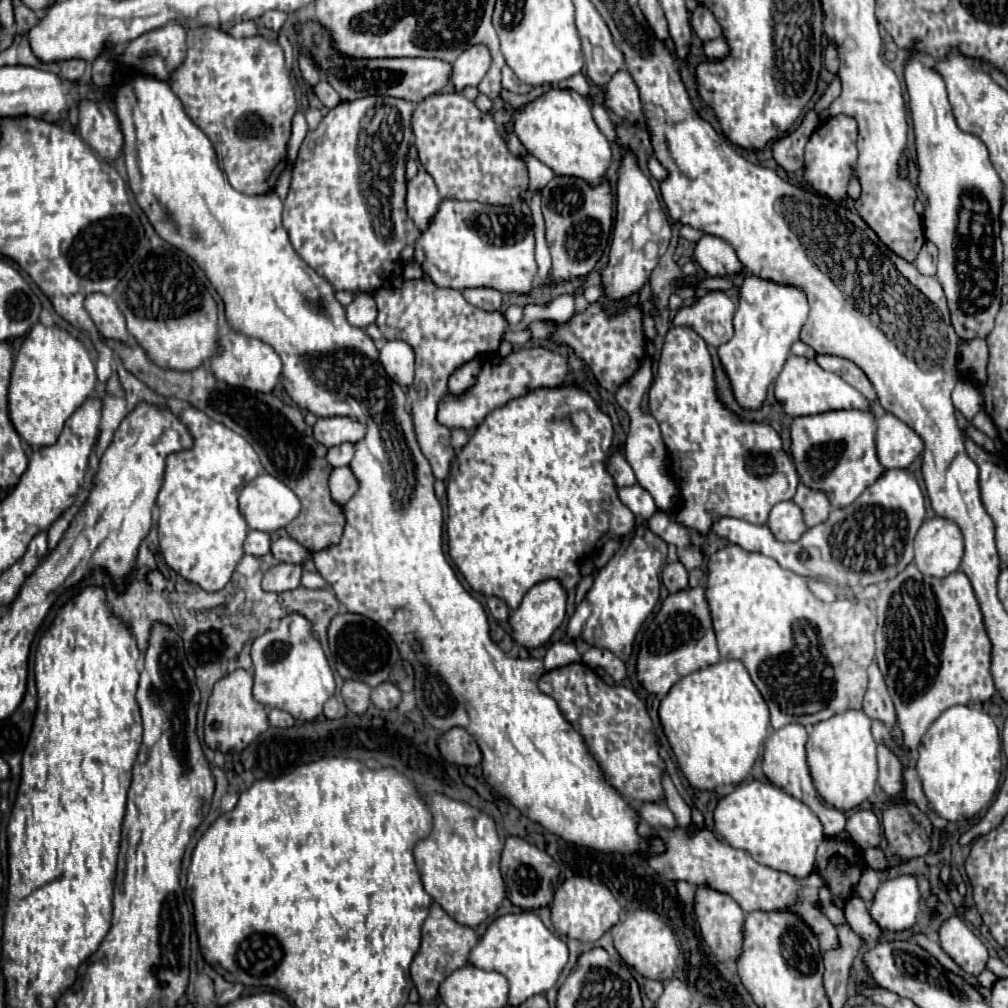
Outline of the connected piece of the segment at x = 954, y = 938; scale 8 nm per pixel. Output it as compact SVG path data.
M955 915L939 929L943 951L969 975L979 975L989 959L987 947L967 929L967 925Z

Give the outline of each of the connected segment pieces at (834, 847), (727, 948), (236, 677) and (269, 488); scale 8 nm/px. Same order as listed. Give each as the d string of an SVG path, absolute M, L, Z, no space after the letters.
M833 839L829 843L823 843L817 853L817 873L827 881L829 889L835 897L835 903L839 907L843 907L843 901L851 895L851 891L861 875L861 857L857 855L857 849L853 847L853 843L847 843L847 841L837 843Z
M699 887L695 893L695 913L697 913L697 923L701 927L703 939L709 945L711 953L717 957L717 961L725 961L725 957L729 961L737 961L743 953L743 939L745 939L745 913L741 911L741 907L725 893L707 889L707 887Z
M235 669L233 673L225 675L213 687L209 697L209 707L205 713L205 743L213 751L243 751L257 735L261 735L267 727L267 709L259 701L253 699L253 675L245 669Z
M265 473L243 487L239 509L251 529L273 533L297 517L301 503L285 483Z

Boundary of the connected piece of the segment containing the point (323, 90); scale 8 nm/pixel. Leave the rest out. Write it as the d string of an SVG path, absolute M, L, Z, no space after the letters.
M319 81L317 85L315 85L315 95L319 97L319 101L325 105L325 107L329 107L329 109L333 109L341 99L339 99L339 95L335 93L335 89L327 83L327 81Z

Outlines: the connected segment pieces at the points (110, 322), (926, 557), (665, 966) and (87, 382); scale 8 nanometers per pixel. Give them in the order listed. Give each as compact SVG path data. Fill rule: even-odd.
M93 293L85 299L85 309L89 311L91 319L105 339L115 339L121 343L133 341L125 329L125 315L111 297L103 293Z
M933 517L923 521L915 535L915 565L923 575L931 577L947 577L949 573L959 569L963 557L963 535L961 529L945 517Z
M637 909L637 911L627 913L625 921L617 923L611 929L611 933L613 933L615 949L619 951L623 961L627 965L631 965L637 973L641 973L647 979L657 979L657 981L667 981L667 979L673 977L675 961L677 961L677 955L679 955L677 941L675 941L671 927L665 925L655 911Z
M37 323L15 355L9 383L9 419L23 441L29 445L53 445L77 407L93 393L95 363L83 343L65 329L43 327Z

